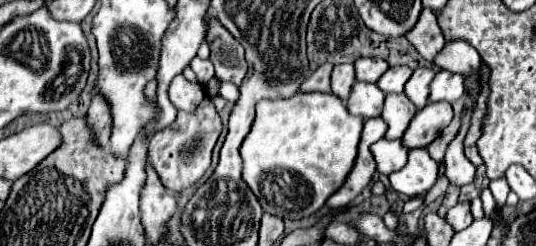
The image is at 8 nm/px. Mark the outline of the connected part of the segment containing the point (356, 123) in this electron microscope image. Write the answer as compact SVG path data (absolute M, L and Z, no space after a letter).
M297 92L287 100L261 100L253 128L241 144L243 180L269 210L271 204L261 192L263 178L273 170L289 172L297 182L297 198L293 198L297 210L293 212L295 216L311 216L347 180L357 158L361 128L363 118L351 116L333 92Z

